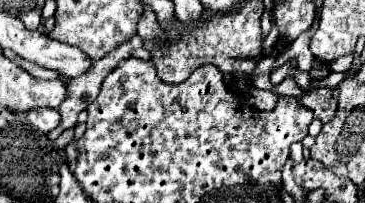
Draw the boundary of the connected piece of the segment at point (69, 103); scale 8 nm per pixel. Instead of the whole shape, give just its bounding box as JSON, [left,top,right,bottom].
[48,36,144,141]

